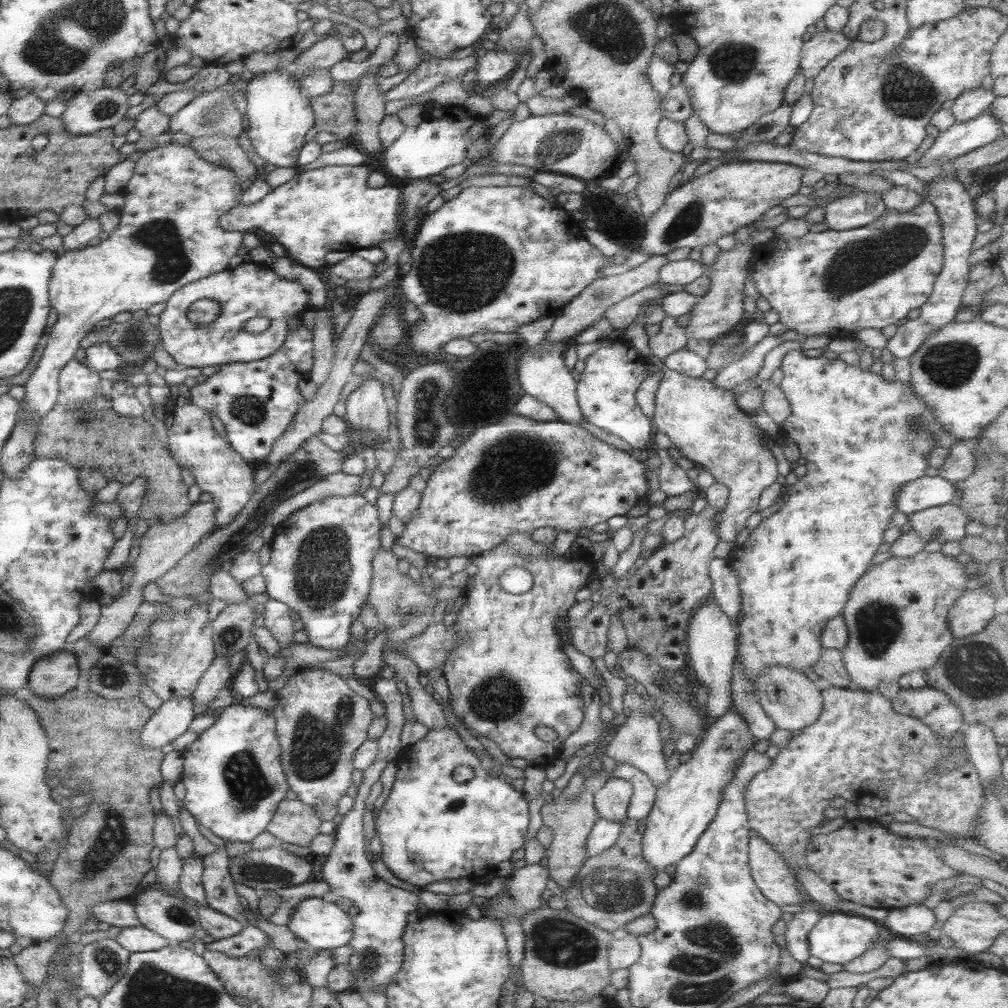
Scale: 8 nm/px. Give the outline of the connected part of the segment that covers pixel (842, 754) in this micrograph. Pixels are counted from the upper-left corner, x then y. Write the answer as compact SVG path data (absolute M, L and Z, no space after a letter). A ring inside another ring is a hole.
M831 686L828 689L821 691L821 693L823 696L823 709L820 717L818 717L816 722L812 725L804 728L802 734L792 737L778 755L775 758L772 758L771 767L765 768L762 772L757 772L747 784L747 788L744 791L745 809L751 830L758 832L759 837L767 840L767 843L771 844L771 847L785 858L784 862L786 862L786 866L788 866L792 875L794 875L794 870L806 866L805 850L813 836L812 830L814 830L814 828L818 829L825 822L826 817L824 815L824 809L826 806L829 806L830 800L832 800L834 796L844 798L848 804L854 804L854 806L870 805L872 808L875 808L880 815L892 814L893 812L906 812L906 814L912 816L915 822L922 824L922 826L928 826L928 828L934 828L934 830L948 832L948 834L951 834L953 837L963 836L963 838L975 838L975 830L977 829L977 824L979 824L979 814L985 803L985 792L978 773L972 766L972 763L968 761L967 752L965 752L963 738L964 734L966 734L966 727L956 732L954 737L940 738L919 719L905 716L902 713L896 713L893 709L891 700L882 696L877 690L866 692L860 689L848 690ZM950 753L960 753L961 755L964 755L965 763L958 768L953 768L953 770L945 772L944 776L938 776L939 772L937 772L935 766L944 755L949 755Z

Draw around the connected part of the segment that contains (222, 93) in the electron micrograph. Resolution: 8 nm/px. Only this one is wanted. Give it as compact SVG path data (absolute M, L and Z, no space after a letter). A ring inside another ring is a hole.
M218 87L200 93L200 96L196 96L192 102L170 117L169 132L186 134L192 139L213 135L238 138L246 132L246 126L244 126L244 114L237 110L230 93L227 93L222 87Z

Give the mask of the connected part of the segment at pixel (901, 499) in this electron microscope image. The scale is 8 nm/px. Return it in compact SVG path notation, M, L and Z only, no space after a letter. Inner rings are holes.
M924 475L899 488L896 497L897 510L904 514L912 514L926 508L951 503L955 498L956 489L952 481L940 475Z

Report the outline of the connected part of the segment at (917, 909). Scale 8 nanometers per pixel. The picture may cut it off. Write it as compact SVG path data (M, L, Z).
M908 905L901 909L889 910L883 929L890 928L894 936L910 938L916 934L926 934L936 924L934 911L925 905Z

